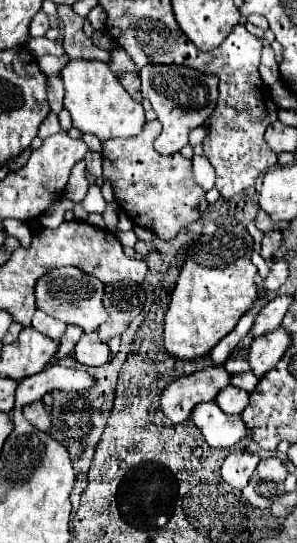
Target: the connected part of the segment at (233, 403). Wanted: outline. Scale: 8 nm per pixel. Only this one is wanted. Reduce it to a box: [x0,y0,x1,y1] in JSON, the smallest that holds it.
[216,386,248,414]

